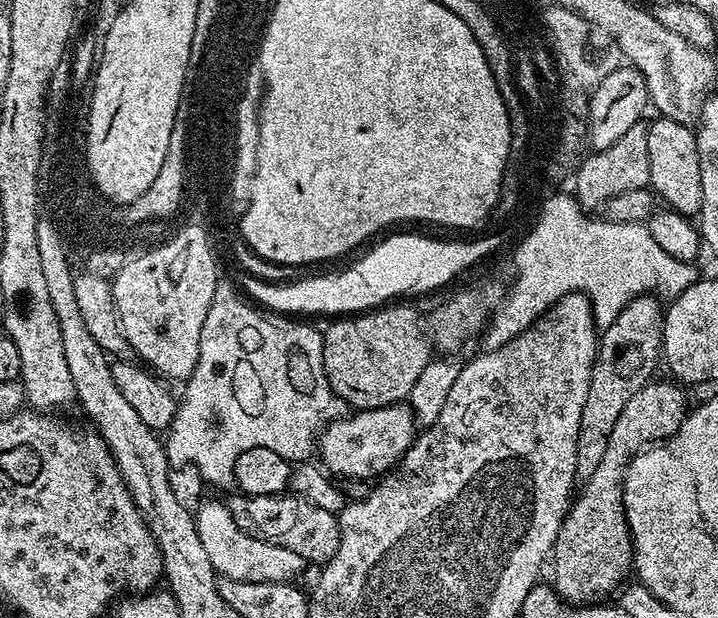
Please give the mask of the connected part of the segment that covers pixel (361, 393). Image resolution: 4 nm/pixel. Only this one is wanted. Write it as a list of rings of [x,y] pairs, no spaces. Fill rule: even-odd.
[[[400,304],[397,308],[380,306],[363,314],[352,314],[347,318],[336,318],[328,329],[323,329],[324,373],[332,387],[332,393],[352,410],[390,407],[407,401],[417,391],[422,370],[430,363],[430,340],[422,327],[422,316],[412,308]]]

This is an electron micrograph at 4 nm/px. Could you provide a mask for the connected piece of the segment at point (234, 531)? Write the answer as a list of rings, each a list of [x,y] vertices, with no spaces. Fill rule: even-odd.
[[[208,502],[202,505],[194,519],[211,566],[222,578],[248,583],[287,583],[292,580],[294,570],[303,567],[304,561],[292,550],[242,531],[225,503]]]

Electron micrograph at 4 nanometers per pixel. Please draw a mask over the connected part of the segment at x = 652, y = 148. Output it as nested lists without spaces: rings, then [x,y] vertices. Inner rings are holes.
[[[656,118],[653,124],[647,125],[647,130],[646,150],[650,160],[648,183],[651,191],[659,199],[661,196],[671,211],[679,212],[687,218],[699,217],[702,206],[702,174],[698,166],[695,131],[667,118]]]

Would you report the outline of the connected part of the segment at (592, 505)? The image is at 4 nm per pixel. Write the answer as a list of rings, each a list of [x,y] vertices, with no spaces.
[[[649,382],[642,390],[638,390],[638,394],[634,394],[634,398],[630,398],[630,402],[626,402],[622,414],[618,414],[618,422],[614,422],[614,430],[610,430],[610,442],[606,442],[606,454],[602,454],[598,470],[594,470],[594,474],[583,481],[584,489],[580,497],[578,492],[571,501],[568,513],[564,515],[564,521],[560,523],[554,545],[554,587],[569,601],[599,601],[600,592],[615,593],[629,579],[628,572],[630,576],[633,571],[632,534],[624,513],[625,471],[630,461],[649,446],[659,445],[675,436],[686,415],[685,389],[676,382],[656,383]]]

